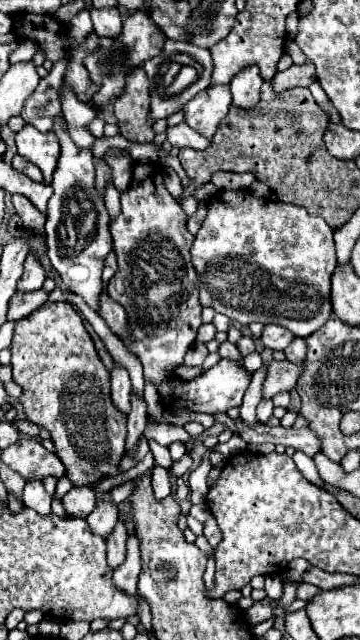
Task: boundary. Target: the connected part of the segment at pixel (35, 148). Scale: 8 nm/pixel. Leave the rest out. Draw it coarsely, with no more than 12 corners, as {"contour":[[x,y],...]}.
{"contour":[[25,125],[17,151],[35,163],[51,183],[59,159],[59,139]]}

